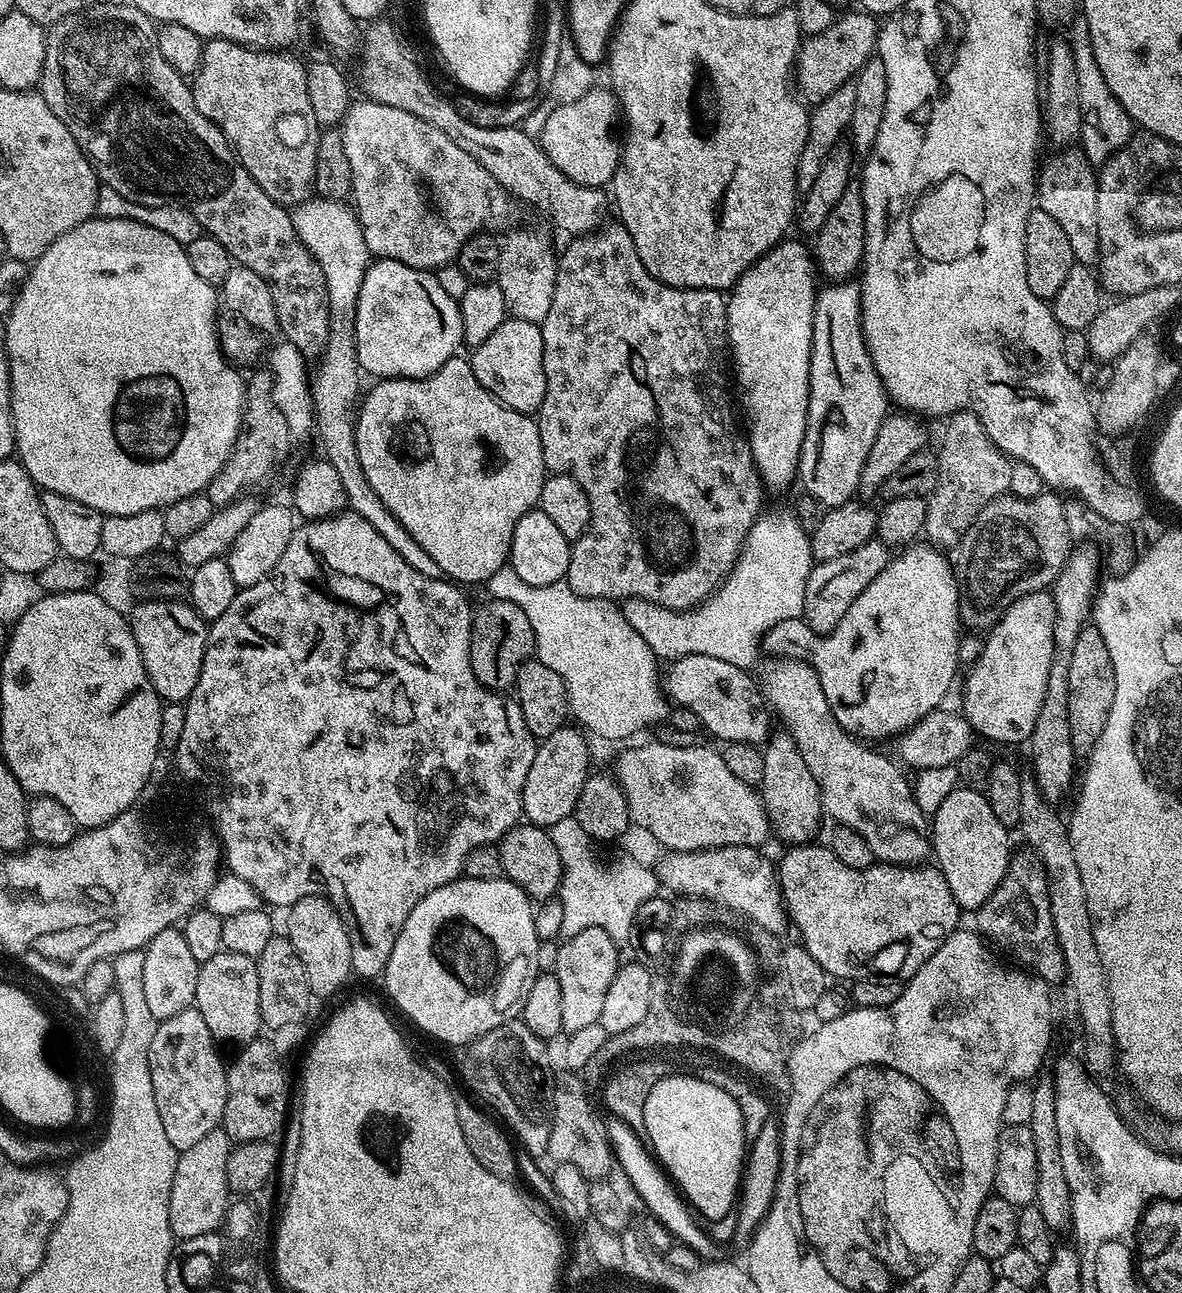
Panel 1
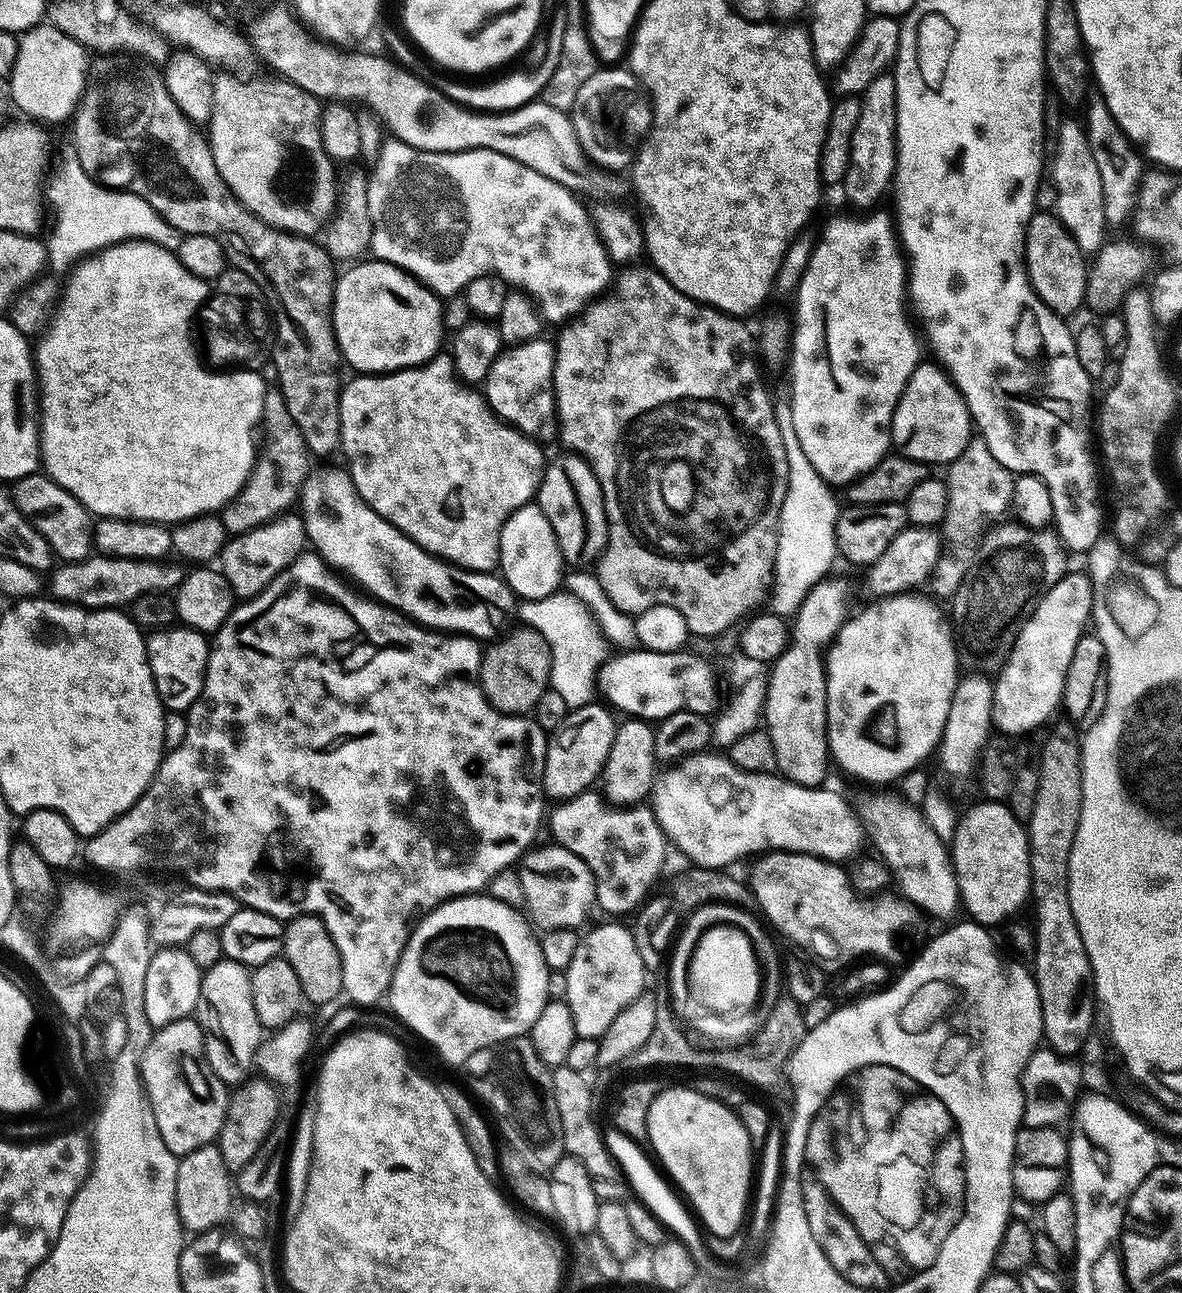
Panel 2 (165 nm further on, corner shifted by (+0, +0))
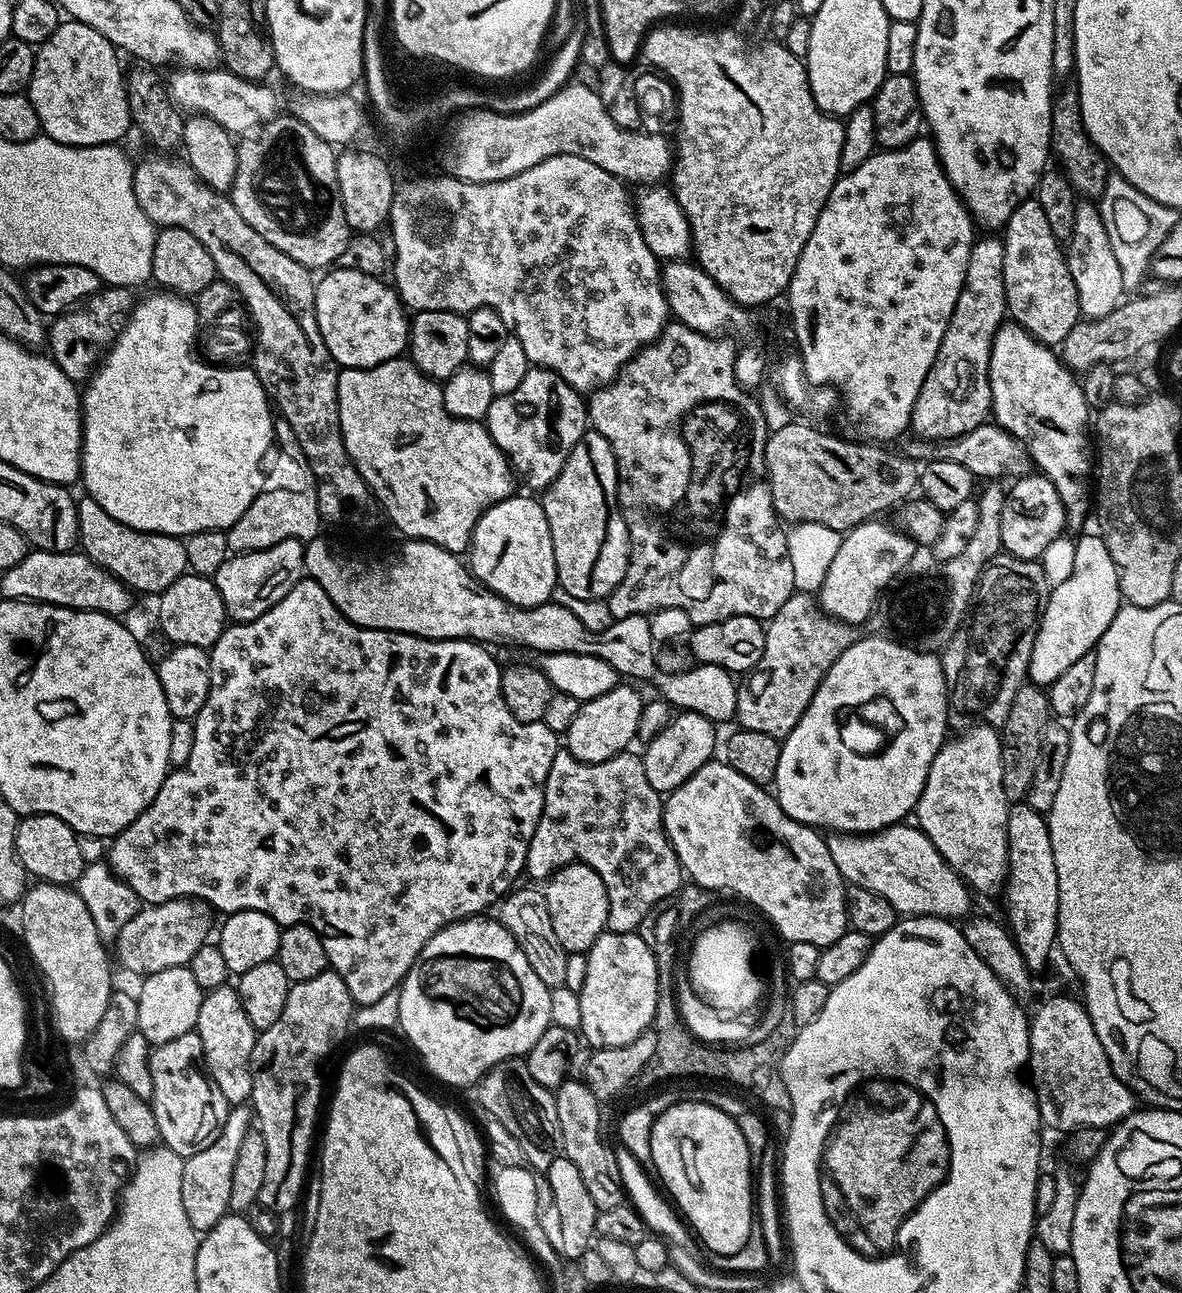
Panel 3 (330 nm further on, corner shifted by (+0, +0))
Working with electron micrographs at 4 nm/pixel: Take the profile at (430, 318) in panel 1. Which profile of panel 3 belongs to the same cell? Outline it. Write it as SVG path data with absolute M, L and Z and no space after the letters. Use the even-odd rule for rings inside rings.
M336 266L321 276L324 277L319 277L316 286L316 321L330 354L340 368L373 368L387 360L397 359L407 349L410 320L395 287L388 285L387 288L380 276L362 274L353 268Z

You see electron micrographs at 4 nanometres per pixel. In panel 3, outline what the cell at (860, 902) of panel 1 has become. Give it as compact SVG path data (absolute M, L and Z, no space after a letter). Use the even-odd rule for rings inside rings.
M716 758L704 764L686 783L667 793L664 800L664 829L681 869L686 873L687 879L691 883L709 890L717 888L720 892L733 892L734 895L741 896L744 900L749 900L758 911L765 912L768 915L769 922L785 936L785 941L788 944L810 942L810 946L823 950L826 946L838 942L838 938L842 938L842 934L849 931L846 898L844 897L846 881L844 875L838 870L838 866L834 866L833 849L824 845L824 840L820 837L823 835L812 825L799 824L794 818L787 816L780 803L776 801L775 795L770 794L767 787L758 785L750 778L738 774L738 770L734 770L731 764L723 759Z

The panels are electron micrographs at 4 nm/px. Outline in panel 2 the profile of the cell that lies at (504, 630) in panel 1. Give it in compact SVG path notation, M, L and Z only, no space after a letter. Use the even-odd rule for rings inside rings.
M513 627L491 641L480 658L480 685L484 696L499 712L508 716L531 713L552 683L552 648L536 629L519 627Z

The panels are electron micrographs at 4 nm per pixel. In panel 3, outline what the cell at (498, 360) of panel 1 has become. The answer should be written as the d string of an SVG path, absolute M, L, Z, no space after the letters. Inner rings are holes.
M529 367L526 378L518 382L515 390L510 390L510 394L496 395L490 402L490 410L486 417L486 427L490 438L504 451L505 458L512 465L513 473L517 477L524 479L524 484L528 488L543 490L549 488L558 478L562 466L568 457L568 451L573 448L584 437L586 425L588 424L588 410L586 400L579 392L568 385L558 373L551 368Z

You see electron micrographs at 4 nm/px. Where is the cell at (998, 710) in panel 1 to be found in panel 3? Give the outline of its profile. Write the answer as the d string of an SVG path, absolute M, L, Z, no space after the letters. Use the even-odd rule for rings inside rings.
M1103 535L1082 537L1072 552L1068 577L1049 591L1048 605L1040 615L1040 629L1030 654L1028 680L1037 686L1051 686L1078 658L1095 649L1121 606L1120 575Z

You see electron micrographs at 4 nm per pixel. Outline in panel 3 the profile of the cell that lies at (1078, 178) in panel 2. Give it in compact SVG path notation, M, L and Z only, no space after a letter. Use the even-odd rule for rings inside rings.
M1081 199L1076 205L1072 236L1066 241L1066 259L1078 290L1081 313L1087 319L1098 320L1113 312L1125 295L1126 285L1118 258L1114 258L1114 246L1110 246L1110 234L1106 234L1099 207L1091 199Z

